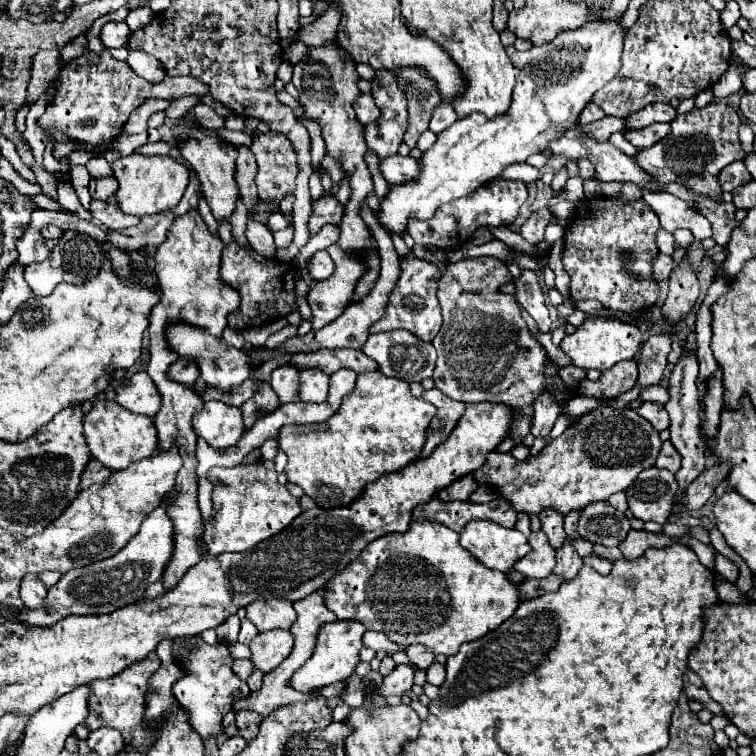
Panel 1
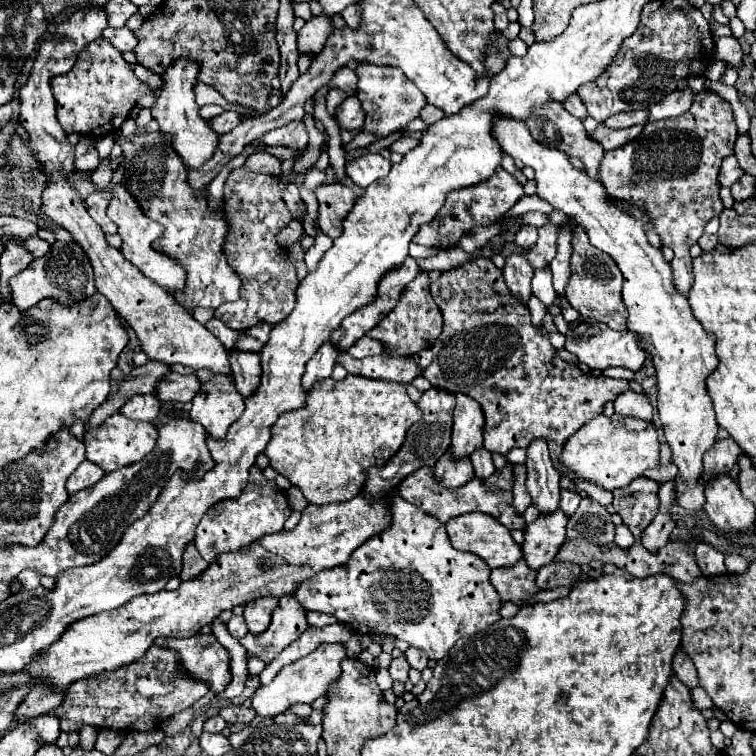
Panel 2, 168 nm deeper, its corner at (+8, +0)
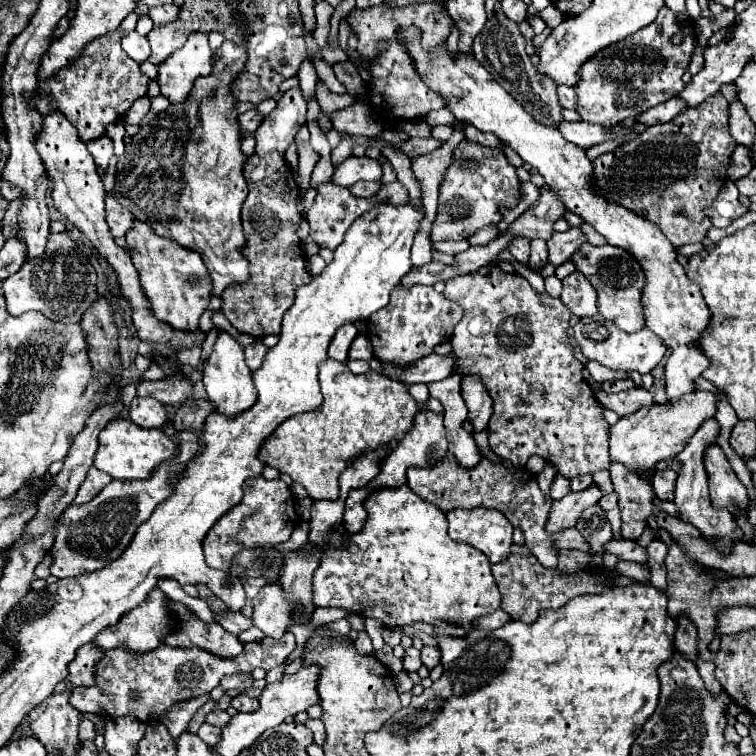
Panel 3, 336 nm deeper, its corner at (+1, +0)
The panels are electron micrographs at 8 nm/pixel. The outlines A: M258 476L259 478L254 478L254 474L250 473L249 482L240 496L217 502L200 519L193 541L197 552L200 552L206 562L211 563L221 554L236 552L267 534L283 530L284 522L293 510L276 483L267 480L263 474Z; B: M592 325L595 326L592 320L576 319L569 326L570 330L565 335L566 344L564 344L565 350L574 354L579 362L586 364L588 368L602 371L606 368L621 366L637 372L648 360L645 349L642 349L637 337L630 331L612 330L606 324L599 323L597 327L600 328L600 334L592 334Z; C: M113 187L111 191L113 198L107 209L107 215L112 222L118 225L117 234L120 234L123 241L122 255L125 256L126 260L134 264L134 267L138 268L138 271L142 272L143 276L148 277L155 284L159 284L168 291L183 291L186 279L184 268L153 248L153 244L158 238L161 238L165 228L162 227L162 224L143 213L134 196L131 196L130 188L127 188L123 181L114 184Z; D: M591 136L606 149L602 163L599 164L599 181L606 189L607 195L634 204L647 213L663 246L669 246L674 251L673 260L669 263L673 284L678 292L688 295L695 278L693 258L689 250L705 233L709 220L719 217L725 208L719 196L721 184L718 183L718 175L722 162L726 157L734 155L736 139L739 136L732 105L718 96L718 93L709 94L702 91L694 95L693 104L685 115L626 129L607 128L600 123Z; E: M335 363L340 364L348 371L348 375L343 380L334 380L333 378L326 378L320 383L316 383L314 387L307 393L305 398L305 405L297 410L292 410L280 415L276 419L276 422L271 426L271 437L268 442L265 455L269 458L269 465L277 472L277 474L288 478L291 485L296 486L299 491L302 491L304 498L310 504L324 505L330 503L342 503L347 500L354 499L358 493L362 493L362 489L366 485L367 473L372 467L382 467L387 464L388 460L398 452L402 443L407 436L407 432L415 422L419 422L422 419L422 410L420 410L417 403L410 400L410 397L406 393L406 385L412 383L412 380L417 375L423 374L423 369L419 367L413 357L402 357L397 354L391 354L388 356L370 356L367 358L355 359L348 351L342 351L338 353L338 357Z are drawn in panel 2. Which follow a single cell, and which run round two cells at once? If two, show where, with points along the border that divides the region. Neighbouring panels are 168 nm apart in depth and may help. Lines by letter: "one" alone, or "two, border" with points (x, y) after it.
A: one
B: one
C: one
D: two, border (643, 125), (641, 132), (633, 139), (619, 147), (606, 151)
E: two, border (348, 374), (364, 375), (367, 378), (375, 379), (389, 379), (405, 385)

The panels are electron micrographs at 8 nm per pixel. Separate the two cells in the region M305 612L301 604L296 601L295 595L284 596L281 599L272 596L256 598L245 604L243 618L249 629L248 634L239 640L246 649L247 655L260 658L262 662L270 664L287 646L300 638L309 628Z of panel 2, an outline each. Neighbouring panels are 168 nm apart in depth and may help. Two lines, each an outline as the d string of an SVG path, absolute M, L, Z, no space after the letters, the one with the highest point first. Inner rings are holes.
M295 595L284 596L279 599L268 628L261 634L248 632L239 642L248 656L255 656L270 664L309 628L305 612L307 610L296 601Z
M272 596L256 598L245 604L243 618L251 634L261 634L270 625L279 599Z

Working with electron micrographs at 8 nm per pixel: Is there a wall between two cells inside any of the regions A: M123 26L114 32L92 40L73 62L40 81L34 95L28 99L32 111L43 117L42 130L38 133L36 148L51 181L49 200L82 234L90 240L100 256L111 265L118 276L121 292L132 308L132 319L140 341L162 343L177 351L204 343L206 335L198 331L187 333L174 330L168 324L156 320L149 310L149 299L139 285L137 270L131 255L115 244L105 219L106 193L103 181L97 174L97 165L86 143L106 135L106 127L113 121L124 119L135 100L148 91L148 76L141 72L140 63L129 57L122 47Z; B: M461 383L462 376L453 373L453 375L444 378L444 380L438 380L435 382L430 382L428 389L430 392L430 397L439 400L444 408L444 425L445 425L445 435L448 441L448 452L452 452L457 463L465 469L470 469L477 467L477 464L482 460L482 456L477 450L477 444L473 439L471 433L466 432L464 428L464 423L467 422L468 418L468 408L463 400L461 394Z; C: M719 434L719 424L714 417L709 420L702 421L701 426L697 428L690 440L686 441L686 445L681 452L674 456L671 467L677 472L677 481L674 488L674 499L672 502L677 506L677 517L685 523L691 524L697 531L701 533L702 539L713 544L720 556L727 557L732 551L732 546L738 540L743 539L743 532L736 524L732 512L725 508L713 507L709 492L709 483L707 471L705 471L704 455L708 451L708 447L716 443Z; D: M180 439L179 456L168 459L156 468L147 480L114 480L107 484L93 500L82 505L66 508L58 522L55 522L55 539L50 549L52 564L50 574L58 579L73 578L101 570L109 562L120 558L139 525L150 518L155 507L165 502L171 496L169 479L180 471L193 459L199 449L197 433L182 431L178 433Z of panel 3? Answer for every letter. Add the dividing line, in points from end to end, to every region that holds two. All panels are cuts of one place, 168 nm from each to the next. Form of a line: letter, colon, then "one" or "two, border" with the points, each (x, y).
A: two, border (43, 117), (47, 114), (59, 112), (75, 128), (78, 136), (85, 143)
B: one
C: one
D: one

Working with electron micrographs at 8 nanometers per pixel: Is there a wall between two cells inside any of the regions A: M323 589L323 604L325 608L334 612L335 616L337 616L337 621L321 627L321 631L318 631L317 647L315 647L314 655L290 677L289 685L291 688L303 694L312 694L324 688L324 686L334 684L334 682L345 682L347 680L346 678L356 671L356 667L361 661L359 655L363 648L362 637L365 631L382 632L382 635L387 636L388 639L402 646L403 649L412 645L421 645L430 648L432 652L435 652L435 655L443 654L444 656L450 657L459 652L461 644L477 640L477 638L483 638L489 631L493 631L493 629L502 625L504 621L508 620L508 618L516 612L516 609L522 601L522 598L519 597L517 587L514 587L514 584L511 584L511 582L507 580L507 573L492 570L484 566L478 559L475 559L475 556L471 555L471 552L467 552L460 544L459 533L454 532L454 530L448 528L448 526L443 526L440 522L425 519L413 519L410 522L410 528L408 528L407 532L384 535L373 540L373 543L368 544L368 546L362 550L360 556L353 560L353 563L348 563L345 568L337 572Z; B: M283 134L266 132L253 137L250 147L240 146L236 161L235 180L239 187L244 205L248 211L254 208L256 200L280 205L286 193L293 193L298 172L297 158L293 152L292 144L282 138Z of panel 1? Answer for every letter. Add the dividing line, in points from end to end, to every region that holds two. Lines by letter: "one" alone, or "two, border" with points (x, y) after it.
A: two, border (337, 621), (340, 619), (355, 619), (365, 630)
B: two, border (250, 147), (249, 150), (253, 154), (257, 165), (254, 183), (258, 199)

